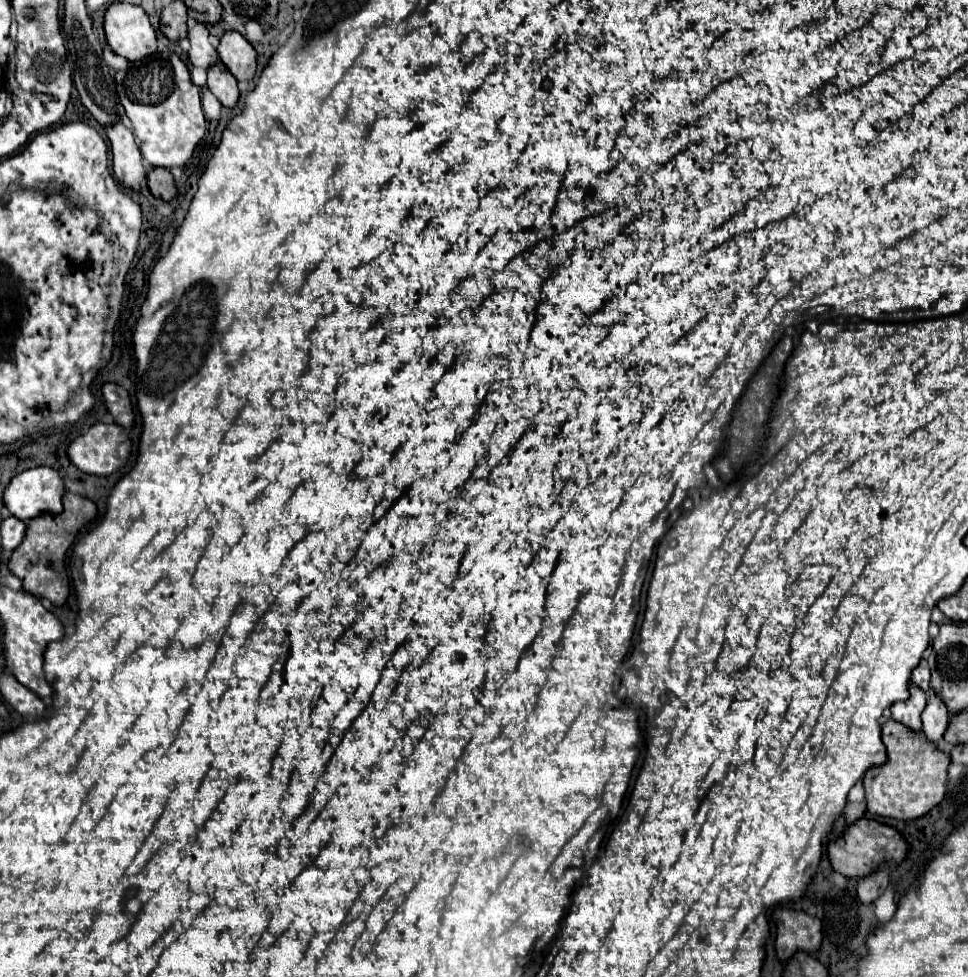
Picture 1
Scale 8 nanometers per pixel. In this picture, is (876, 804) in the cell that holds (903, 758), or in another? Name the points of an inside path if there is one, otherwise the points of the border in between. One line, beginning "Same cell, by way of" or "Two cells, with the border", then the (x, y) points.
Same cell, by way of (876, 786)

